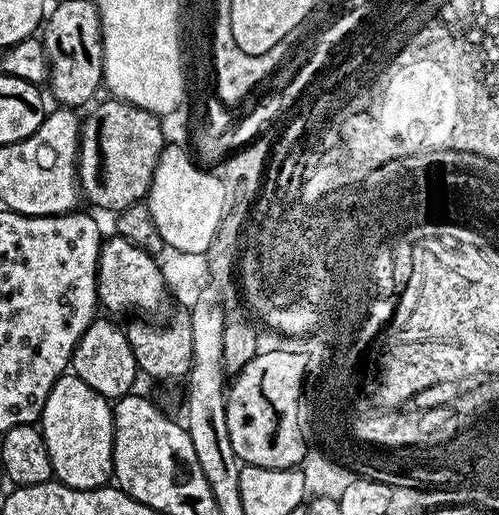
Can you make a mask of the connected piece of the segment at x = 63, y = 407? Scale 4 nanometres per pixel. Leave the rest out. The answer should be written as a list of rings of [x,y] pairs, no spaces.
[[[75,375],[59,377],[46,399],[38,428],[44,436],[46,451],[50,451],[50,463],[55,480],[72,489],[99,489],[109,484],[112,472],[112,405],[107,397],[98,395],[82,379]]]

